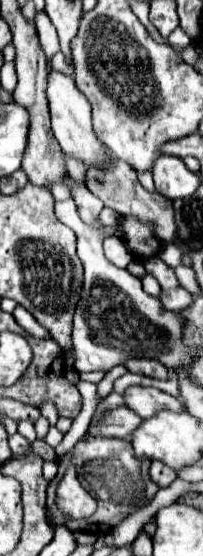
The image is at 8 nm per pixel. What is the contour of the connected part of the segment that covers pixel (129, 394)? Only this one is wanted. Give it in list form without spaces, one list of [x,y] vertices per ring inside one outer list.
[[[130,387],[124,391],[124,399],[126,405],[136,411],[142,419],[150,419],[152,415],[160,413],[160,411],[186,411],[186,407],[182,405],[180,399],[174,399],[172,395],[152,389],[152,387]]]

